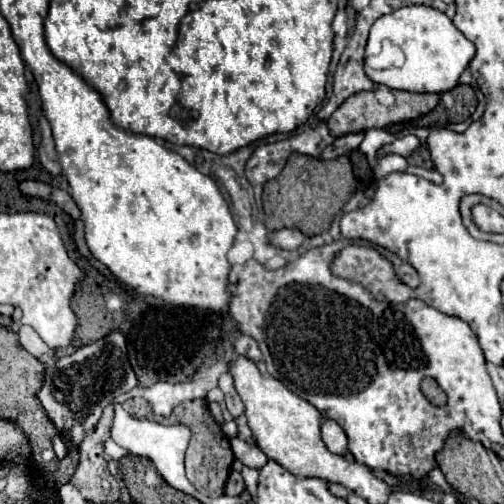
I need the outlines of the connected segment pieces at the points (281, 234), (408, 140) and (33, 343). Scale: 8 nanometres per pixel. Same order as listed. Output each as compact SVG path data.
M283 228L283 230L269 234L269 244L277 246L281 250L297 250L303 244L303 240L305 240L305 236L295 228Z
M407 134L407 136L403 136L403 138L397 138L393 144L385 146L383 152L397 152L397 154L401 154L401 156L407 158L407 156L411 156L419 146L421 146L419 138L413 136L413 134Z
M21 326L17 334L19 334L19 342L21 342L21 346L23 346L29 354L33 354L33 356L41 356L41 354L49 352L49 348L45 348L45 342L37 336L37 332L33 332L33 328L29 328L29 326Z

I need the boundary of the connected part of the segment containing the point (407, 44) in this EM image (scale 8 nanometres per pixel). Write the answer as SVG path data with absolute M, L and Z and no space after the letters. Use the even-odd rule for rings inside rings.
M405 6L391 14L381 16L369 32L369 40L365 46L365 56L379 54L381 42L391 40L405 54L405 64L401 68L365 68L367 76L375 84L385 84L391 90L405 92L435 92L443 94L459 84L461 72L469 66L475 56L475 46L455 28L455 24L441 12L431 6Z

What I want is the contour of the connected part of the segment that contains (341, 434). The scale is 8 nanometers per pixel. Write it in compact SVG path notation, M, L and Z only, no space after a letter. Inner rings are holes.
M325 420L321 426L321 436L323 436L325 446L333 454L339 454L339 456L347 454L347 436L345 436L345 430L337 422Z

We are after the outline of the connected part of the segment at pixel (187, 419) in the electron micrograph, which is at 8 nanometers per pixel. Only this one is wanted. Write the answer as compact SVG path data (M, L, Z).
M189 400L183 402L181 406L177 406L173 410L173 414L169 418L163 418L161 424L185 424L191 428L193 436L191 436L191 444L189 444L189 452L187 452L187 478L193 486L197 486L197 490L205 496L223 496L225 490L225 482L227 476L231 472L231 462L233 462L233 452L229 448L229 438L223 434L221 426L213 420L209 408L207 408L207 400Z

